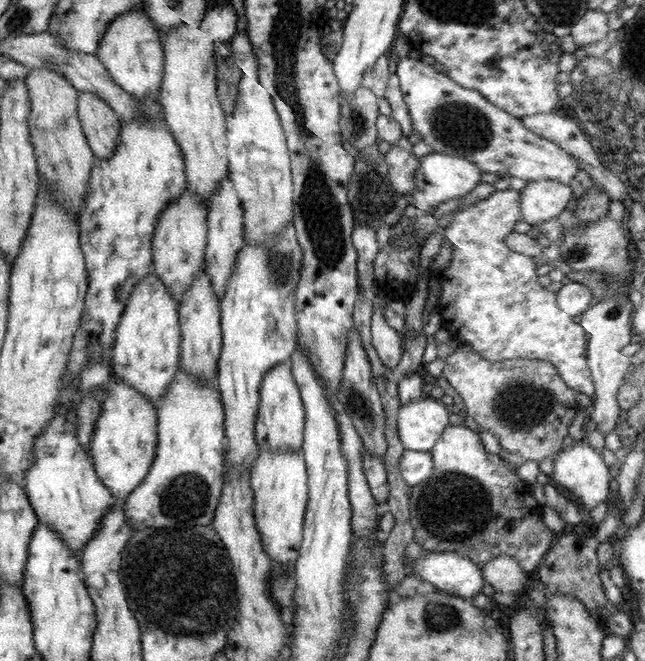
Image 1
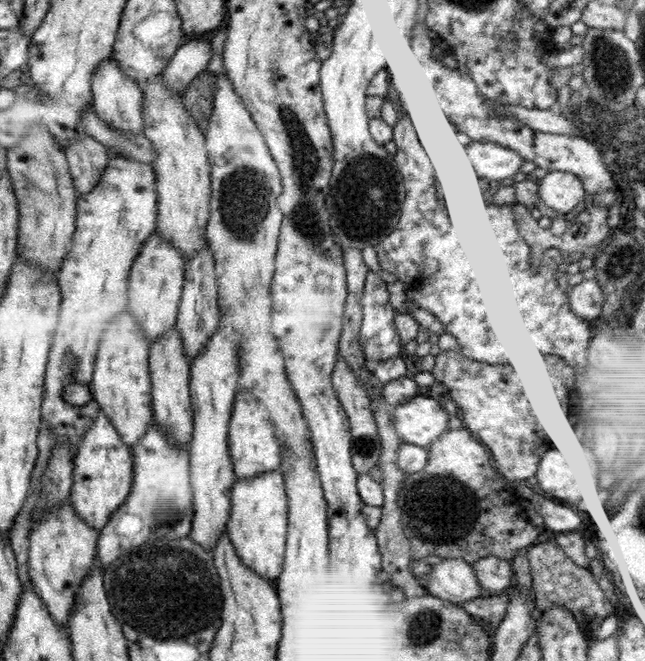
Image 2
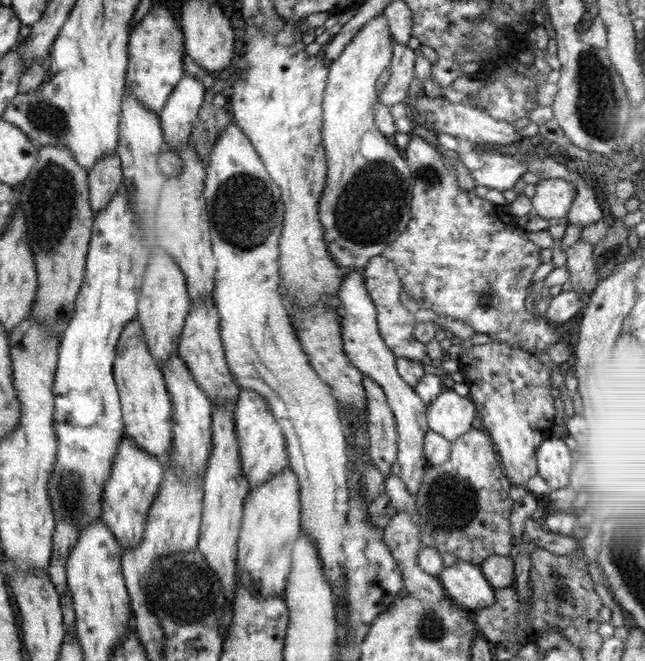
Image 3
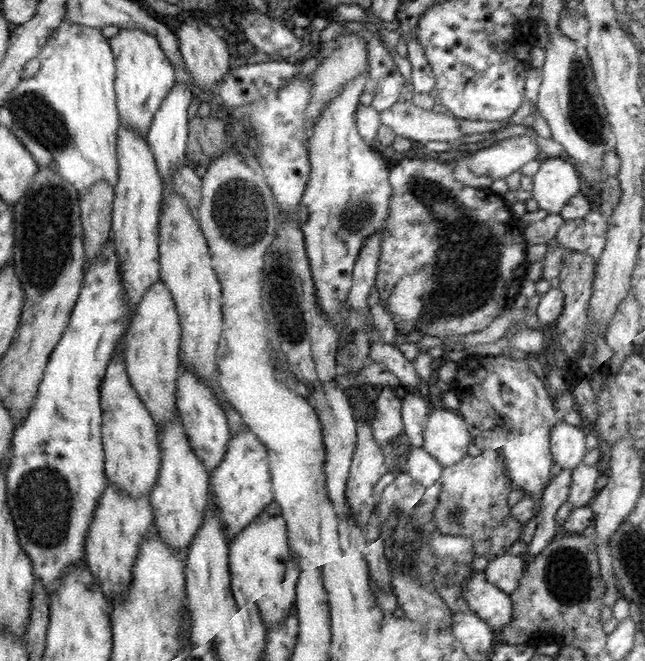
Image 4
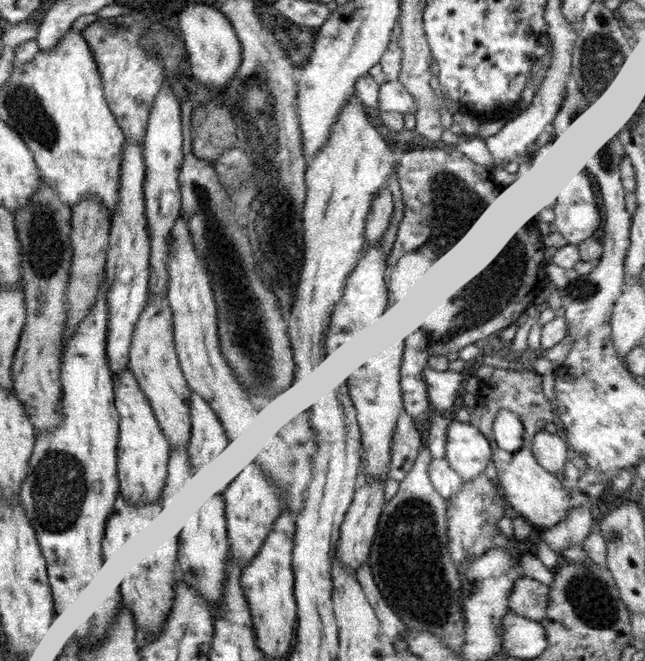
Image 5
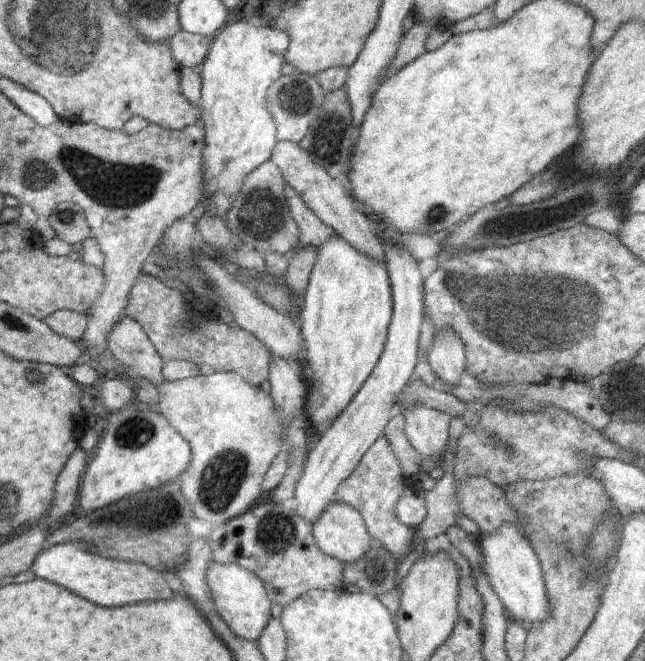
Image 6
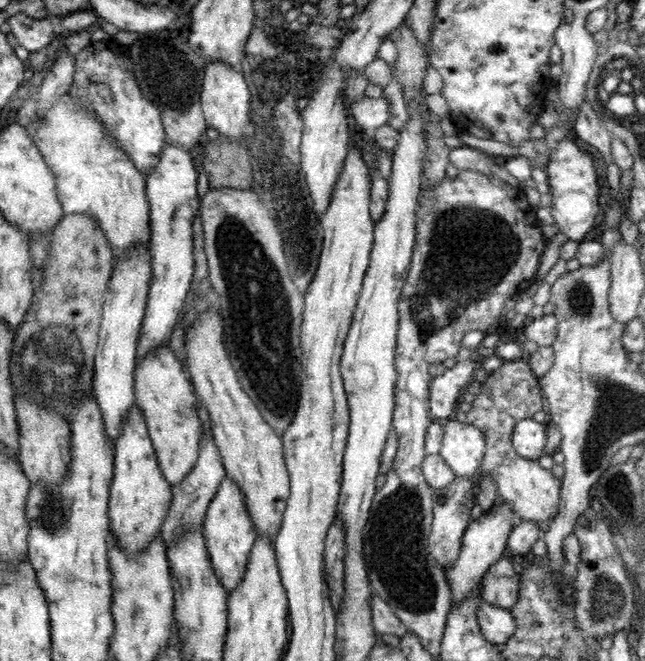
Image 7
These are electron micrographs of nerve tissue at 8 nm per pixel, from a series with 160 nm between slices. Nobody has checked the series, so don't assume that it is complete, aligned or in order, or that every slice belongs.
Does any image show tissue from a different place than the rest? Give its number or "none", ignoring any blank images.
6

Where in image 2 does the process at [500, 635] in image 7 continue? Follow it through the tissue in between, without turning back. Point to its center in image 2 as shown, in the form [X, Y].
[453, 581]

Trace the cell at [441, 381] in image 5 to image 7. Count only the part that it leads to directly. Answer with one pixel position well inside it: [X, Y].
[444, 391]

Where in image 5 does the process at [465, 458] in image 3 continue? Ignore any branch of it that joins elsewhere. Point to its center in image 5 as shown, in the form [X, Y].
[471, 516]

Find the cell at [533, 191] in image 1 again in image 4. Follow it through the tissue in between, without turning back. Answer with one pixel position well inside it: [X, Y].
[555, 184]

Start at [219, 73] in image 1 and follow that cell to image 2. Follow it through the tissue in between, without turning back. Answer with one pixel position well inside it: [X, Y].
[197, 98]

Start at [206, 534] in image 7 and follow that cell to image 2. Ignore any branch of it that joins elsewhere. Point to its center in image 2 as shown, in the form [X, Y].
[253, 452]

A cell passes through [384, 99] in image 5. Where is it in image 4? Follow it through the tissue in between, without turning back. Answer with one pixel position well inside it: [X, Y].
[425, 127]

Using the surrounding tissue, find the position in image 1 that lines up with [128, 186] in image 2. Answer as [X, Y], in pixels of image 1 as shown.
[150, 173]

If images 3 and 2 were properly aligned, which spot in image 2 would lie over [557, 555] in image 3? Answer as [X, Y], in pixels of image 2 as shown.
[558, 555]

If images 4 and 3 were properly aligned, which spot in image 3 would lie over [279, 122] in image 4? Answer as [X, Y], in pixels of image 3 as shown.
[287, 122]

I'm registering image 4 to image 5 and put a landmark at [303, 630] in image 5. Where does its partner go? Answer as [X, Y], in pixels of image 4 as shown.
[298, 618]

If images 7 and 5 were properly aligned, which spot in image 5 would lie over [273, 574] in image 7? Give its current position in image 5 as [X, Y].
[282, 581]

